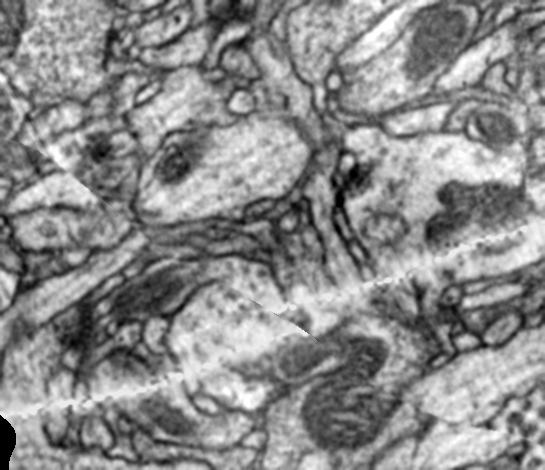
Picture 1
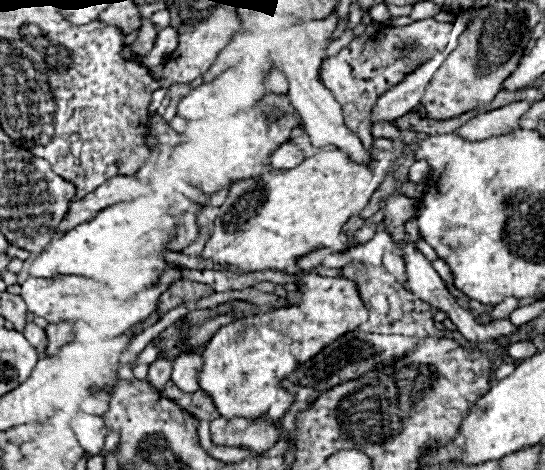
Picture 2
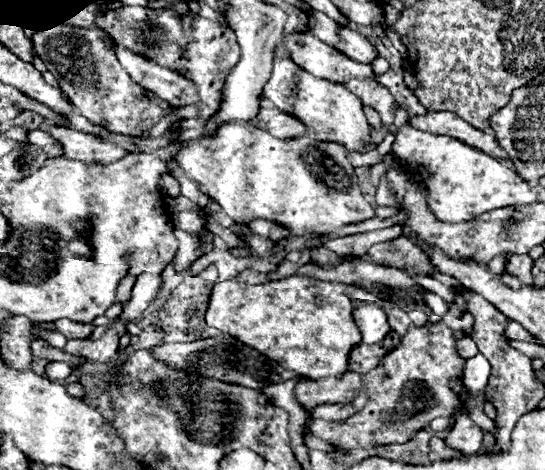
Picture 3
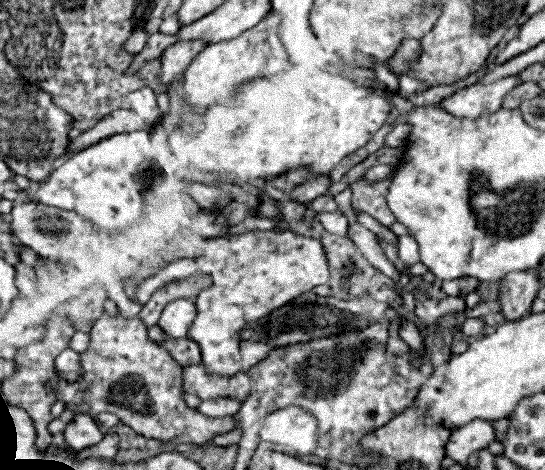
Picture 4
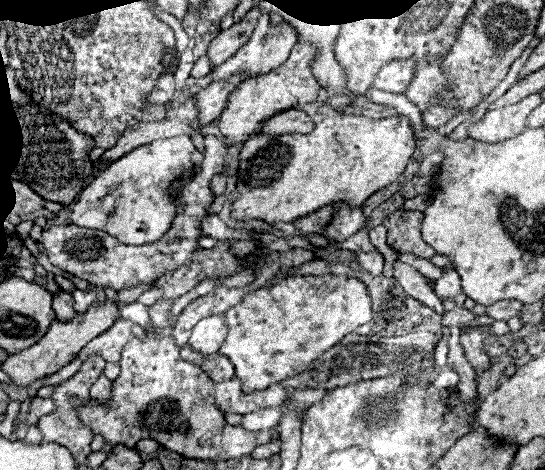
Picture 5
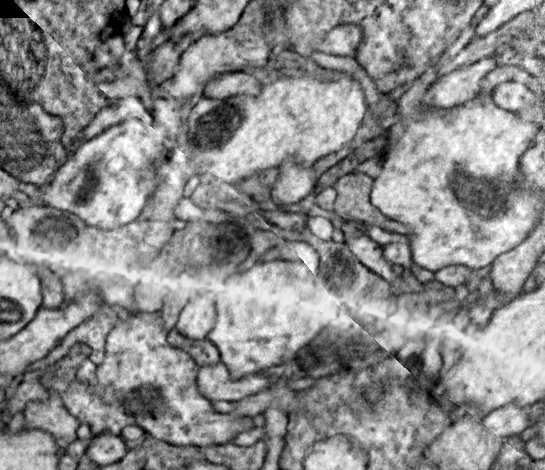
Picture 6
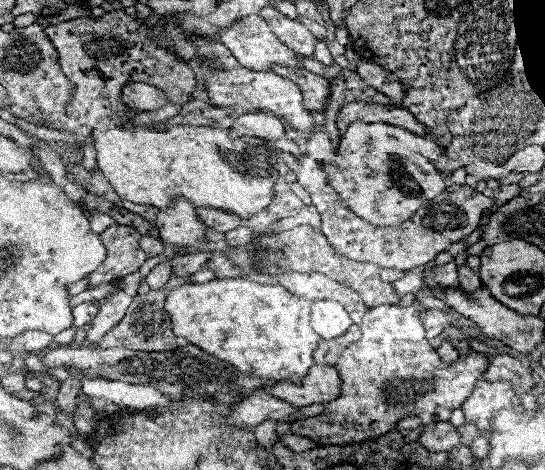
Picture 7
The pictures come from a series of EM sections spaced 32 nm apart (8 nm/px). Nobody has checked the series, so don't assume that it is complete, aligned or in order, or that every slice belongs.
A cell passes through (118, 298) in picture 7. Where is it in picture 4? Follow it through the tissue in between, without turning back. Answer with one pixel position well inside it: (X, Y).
(361, 237)

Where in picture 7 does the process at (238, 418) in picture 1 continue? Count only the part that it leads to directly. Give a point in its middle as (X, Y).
(392, 373)

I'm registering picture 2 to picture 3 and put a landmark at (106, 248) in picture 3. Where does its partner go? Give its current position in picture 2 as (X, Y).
(490, 225)

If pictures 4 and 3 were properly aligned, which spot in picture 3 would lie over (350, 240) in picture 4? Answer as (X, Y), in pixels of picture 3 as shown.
(181, 283)

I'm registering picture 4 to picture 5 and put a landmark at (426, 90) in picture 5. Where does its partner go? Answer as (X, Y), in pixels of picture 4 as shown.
(408, 59)

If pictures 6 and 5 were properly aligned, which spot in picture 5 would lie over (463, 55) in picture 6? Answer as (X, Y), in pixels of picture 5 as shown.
(513, 89)

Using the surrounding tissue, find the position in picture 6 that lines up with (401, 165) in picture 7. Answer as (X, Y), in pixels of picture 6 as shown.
(88, 172)

